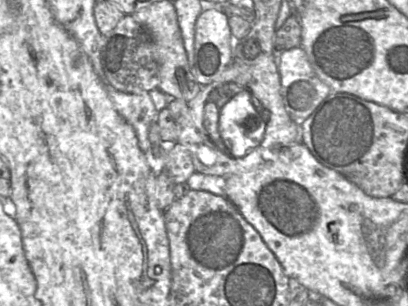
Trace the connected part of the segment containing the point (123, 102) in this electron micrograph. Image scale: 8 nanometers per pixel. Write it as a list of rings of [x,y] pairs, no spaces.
[[[110,84],[104,85],[114,108],[133,127],[138,139],[139,147],[146,154],[150,149],[149,129],[158,114],[149,93],[125,93],[116,90]]]

